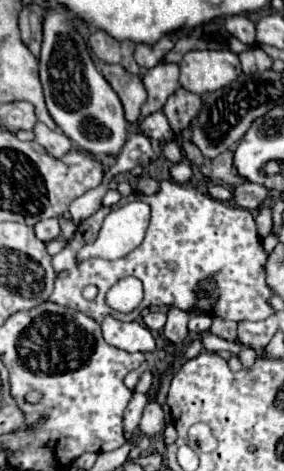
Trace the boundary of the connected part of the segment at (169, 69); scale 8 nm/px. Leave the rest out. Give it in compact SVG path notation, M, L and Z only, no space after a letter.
M160 62L142 76L142 82L148 92L148 100L142 106L142 116L162 110L166 98L180 86L178 76L180 76L180 68L178 64L172 62Z

